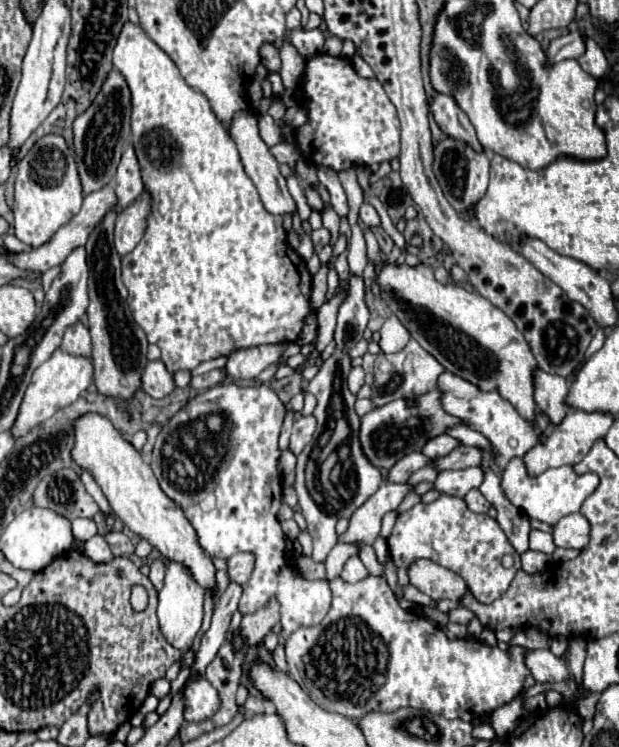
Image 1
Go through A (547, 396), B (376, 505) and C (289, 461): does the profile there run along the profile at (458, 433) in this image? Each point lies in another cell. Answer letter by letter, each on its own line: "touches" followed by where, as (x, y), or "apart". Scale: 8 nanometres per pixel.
A: apart
B: apart
C: apart

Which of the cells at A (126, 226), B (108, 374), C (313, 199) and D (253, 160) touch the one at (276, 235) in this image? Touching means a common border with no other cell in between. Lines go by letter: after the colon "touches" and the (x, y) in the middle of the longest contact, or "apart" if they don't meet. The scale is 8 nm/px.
A: touches (145, 224)
B: touches (128, 306)
C: apart
D: touches (249, 176)

